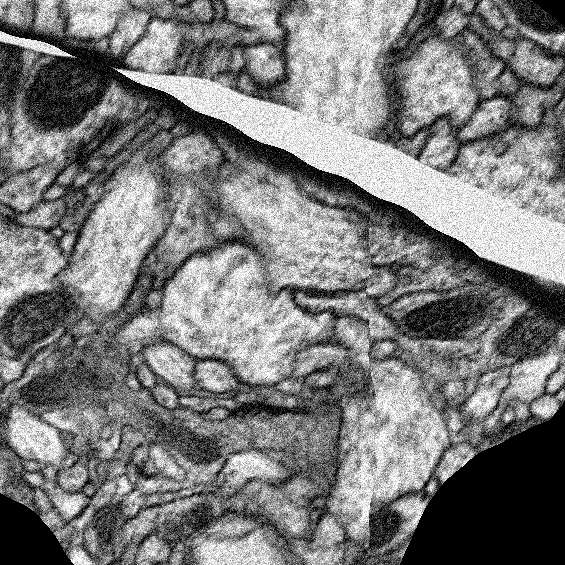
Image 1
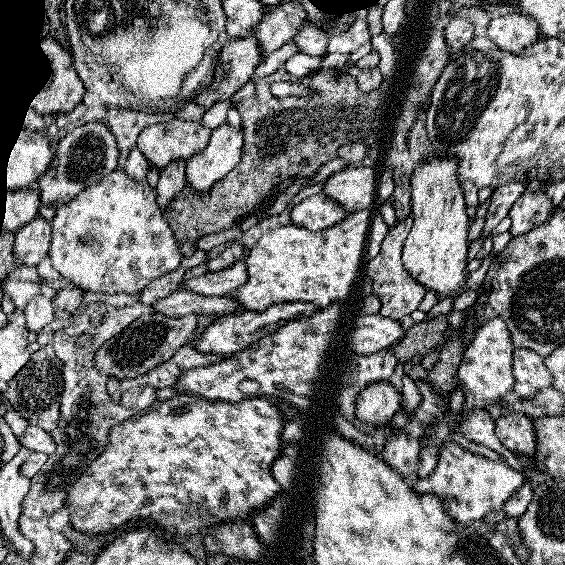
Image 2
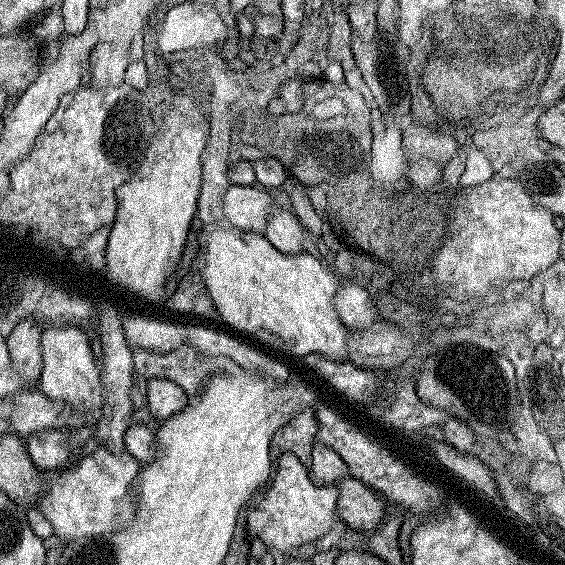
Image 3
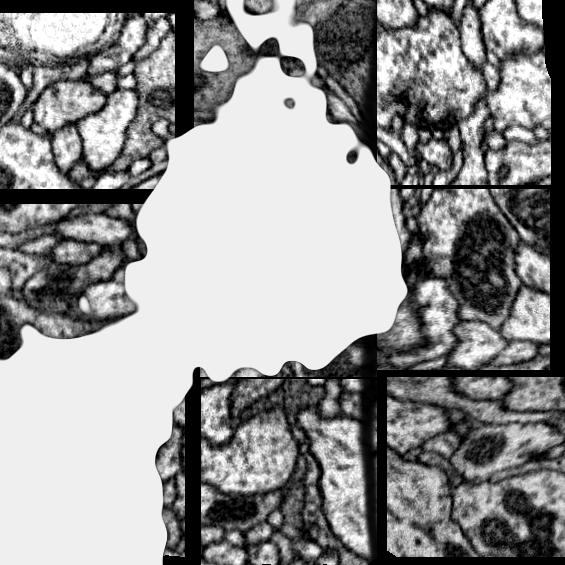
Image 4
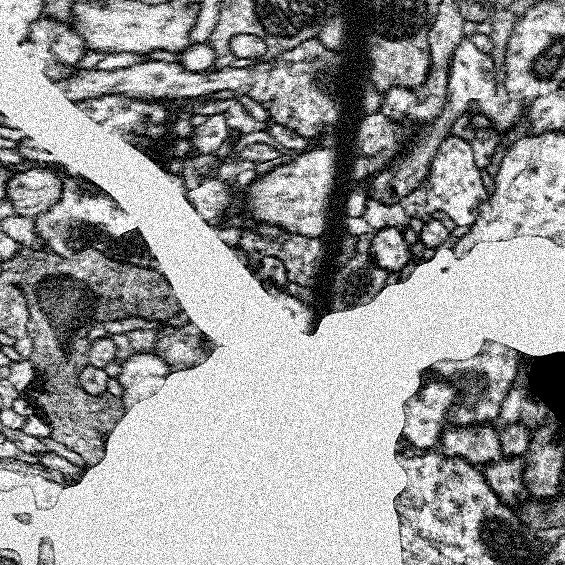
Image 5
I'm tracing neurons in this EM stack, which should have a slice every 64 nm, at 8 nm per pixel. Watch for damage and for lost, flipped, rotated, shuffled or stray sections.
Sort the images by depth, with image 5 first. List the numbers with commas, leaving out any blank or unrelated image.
5, 4, 2, 1, 3

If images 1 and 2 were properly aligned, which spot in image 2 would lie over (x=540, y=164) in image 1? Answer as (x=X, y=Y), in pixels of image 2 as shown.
(x=174, y=499)

